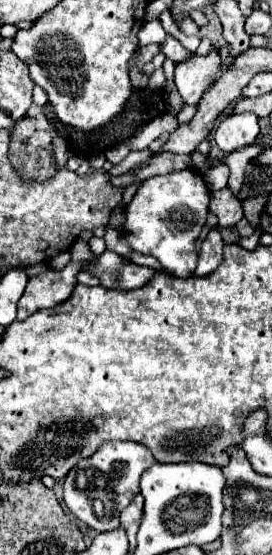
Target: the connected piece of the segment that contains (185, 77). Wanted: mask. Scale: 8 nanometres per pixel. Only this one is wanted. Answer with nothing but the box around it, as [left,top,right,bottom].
[174,49,220,105]

